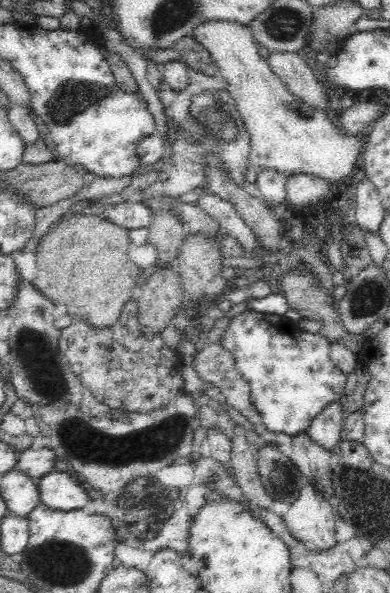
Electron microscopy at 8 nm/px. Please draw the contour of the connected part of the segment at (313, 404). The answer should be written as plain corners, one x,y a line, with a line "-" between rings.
250,310
240,311
230,319
228,328
222,331
219,339
216,339
216,344
232,354
234,367
249,385
251,406
261,415
266,429
274,434
287,433
293,436
306,432
311,421
329,401
343,399
347,375
331,361
328,340
320,331
310,333
300,329
297,322
286,316

